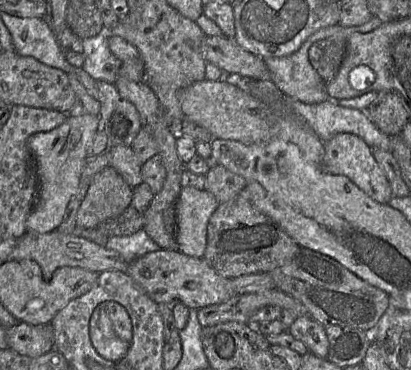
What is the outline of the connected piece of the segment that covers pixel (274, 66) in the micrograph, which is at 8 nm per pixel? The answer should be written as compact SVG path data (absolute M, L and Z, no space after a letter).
M372 16L372 18L365 24L360 26L349 26L344 27L340 24L332 25L329 27L322 28L312 34L294 53L283 57L271 57L262 58L267 65L270 72L270 79L275 83L275 85L287 96L296 99L304 103L321 103L330 99L327 92L327 83L319 75L319 73L314 69L309 60L309 48L311 45L319 40L326 38L349 38L353 33L369 33L376 28L378 28L383 22L377 17Z

